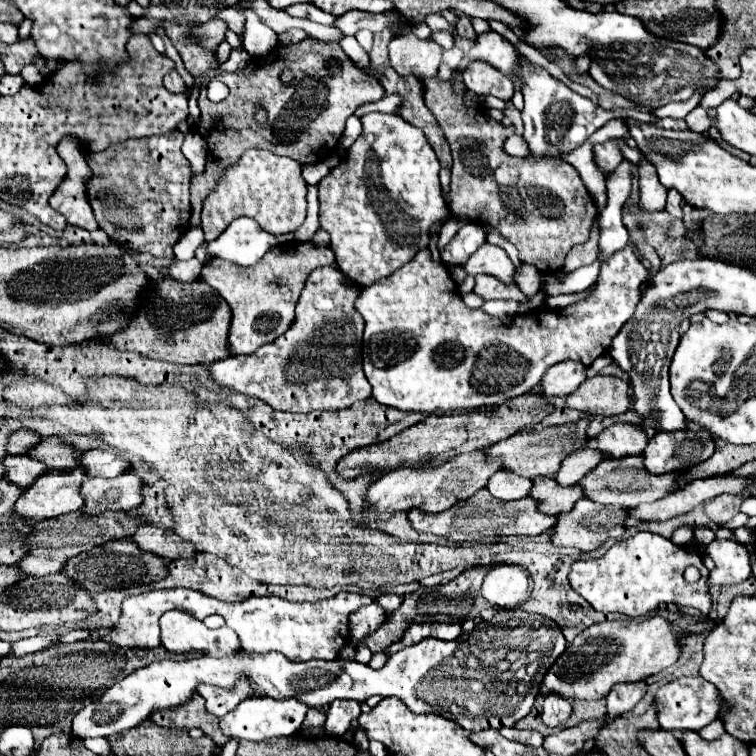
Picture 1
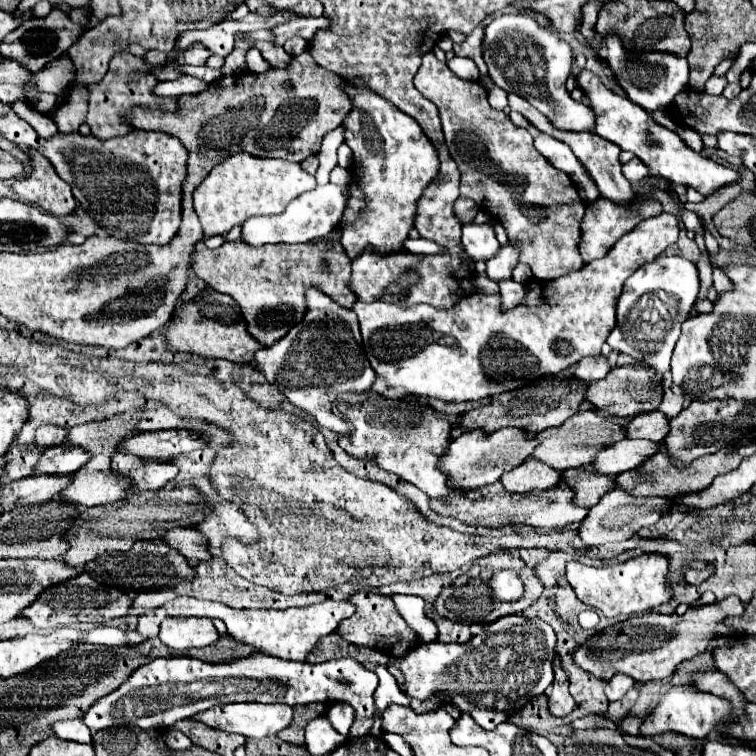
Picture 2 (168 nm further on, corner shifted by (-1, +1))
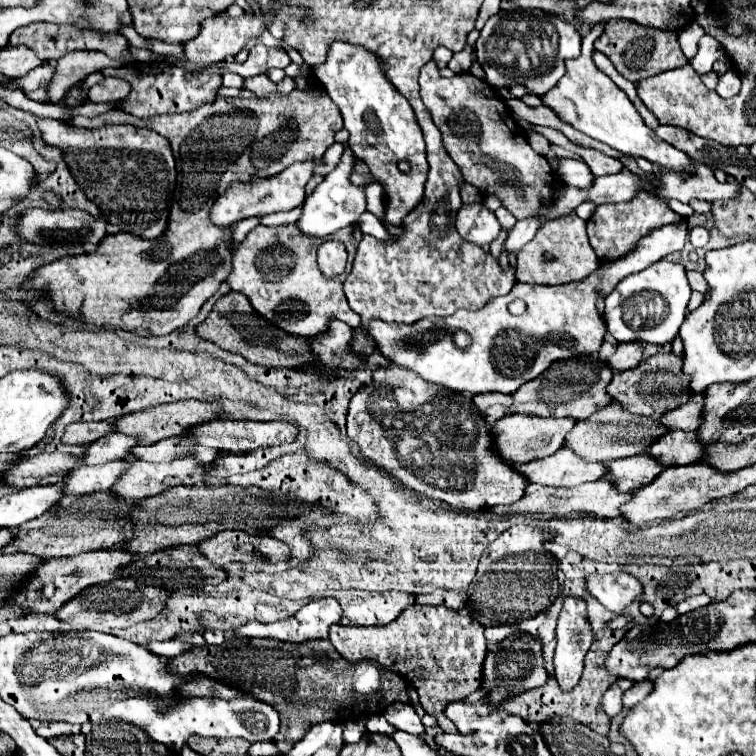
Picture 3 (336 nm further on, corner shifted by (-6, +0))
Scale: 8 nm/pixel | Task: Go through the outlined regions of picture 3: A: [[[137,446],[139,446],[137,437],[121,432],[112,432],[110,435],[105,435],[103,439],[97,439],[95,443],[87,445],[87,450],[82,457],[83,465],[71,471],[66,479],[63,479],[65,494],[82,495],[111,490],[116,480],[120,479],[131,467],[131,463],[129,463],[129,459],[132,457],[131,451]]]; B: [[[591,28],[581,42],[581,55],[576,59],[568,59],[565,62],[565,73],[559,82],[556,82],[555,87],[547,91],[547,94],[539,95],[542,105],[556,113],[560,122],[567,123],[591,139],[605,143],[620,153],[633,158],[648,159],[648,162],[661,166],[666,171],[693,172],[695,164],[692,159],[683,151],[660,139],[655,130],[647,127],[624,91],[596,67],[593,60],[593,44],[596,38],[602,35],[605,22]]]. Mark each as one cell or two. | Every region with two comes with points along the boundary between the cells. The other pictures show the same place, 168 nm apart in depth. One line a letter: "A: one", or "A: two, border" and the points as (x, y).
A: two, border (128, 459), (105, 462), (83, 465)
B: one

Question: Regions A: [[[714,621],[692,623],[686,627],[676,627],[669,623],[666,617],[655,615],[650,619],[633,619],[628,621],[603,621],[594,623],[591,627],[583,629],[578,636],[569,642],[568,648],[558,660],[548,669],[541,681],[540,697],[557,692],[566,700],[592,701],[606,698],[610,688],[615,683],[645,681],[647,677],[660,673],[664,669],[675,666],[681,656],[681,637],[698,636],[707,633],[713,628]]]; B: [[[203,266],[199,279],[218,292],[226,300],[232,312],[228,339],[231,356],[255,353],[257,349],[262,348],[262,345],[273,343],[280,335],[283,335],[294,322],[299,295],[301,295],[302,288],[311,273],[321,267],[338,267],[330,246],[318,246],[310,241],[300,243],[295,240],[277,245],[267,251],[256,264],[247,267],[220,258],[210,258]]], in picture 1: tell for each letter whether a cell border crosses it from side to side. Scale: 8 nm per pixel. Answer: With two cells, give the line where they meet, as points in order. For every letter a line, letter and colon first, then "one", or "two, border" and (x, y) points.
A: one
B: one

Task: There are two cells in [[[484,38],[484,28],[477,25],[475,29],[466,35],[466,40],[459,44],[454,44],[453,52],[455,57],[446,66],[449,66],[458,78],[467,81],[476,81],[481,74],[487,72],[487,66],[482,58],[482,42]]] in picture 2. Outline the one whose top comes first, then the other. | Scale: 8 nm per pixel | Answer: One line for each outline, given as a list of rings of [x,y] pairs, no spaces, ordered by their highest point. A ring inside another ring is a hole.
[[[477,25],[475,29],[466,35],[466,40],[459,44],[454,44],[453,52],[455,56],[468,57],[473,59],[478,64],[478,69],[481,74],[487,72],[487,66],[482,58],[482,42],[484,38],[484,28]]]
[[[455,56],[446,62],[446,66],[449,66],[458,78],[467,81],[476,81],[480,78],[478,64],[471,58]]]

